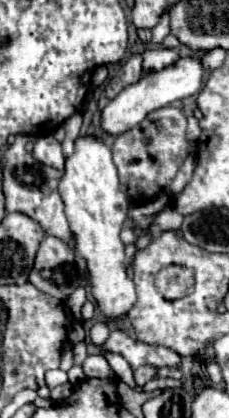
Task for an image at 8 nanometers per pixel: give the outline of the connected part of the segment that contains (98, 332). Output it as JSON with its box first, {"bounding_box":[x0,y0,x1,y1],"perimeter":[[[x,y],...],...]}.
{"bounding_box":[90,321,110,346],"perimeter":[[[108,321],[95,324],[90,330],[91,343],[101,346],[105,343],[110,335]]]}

